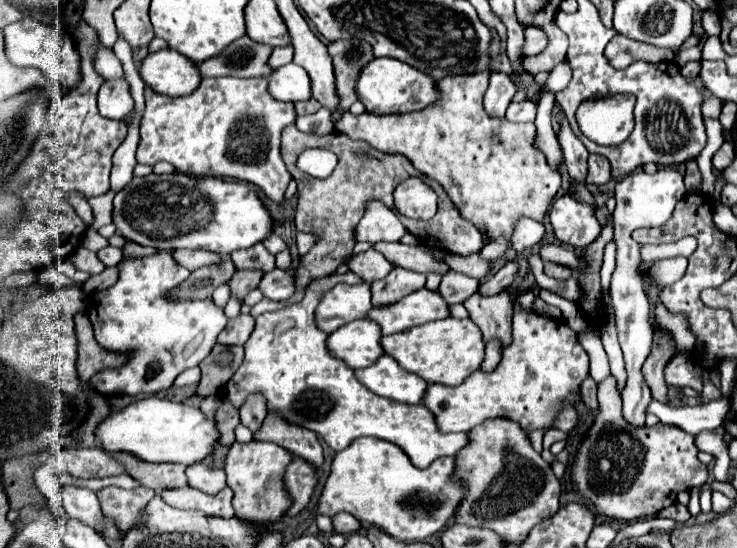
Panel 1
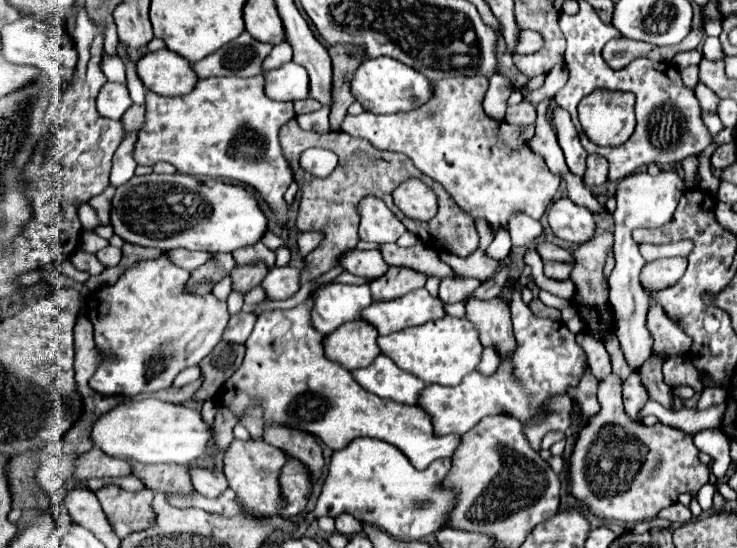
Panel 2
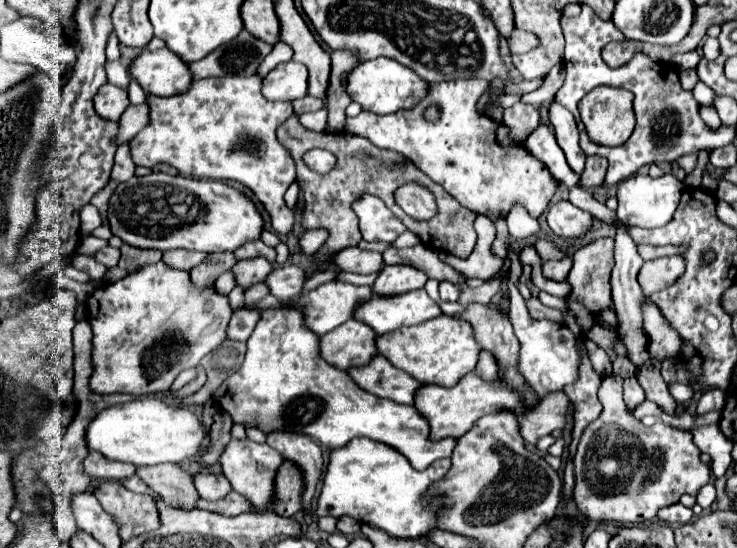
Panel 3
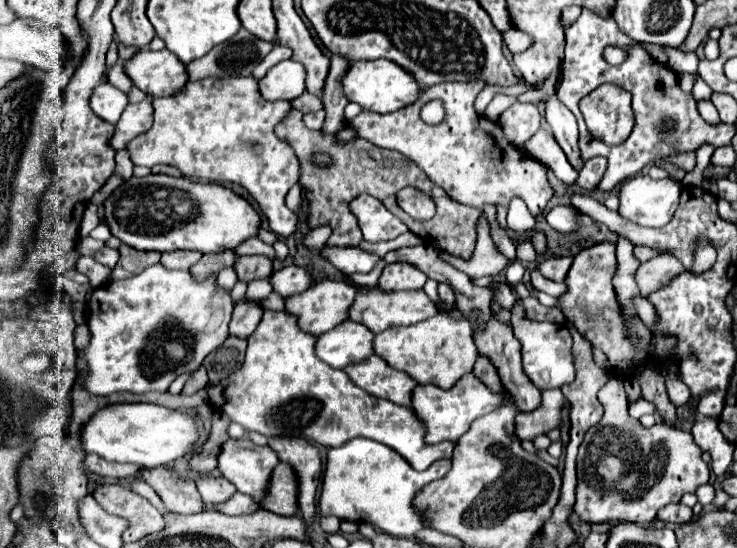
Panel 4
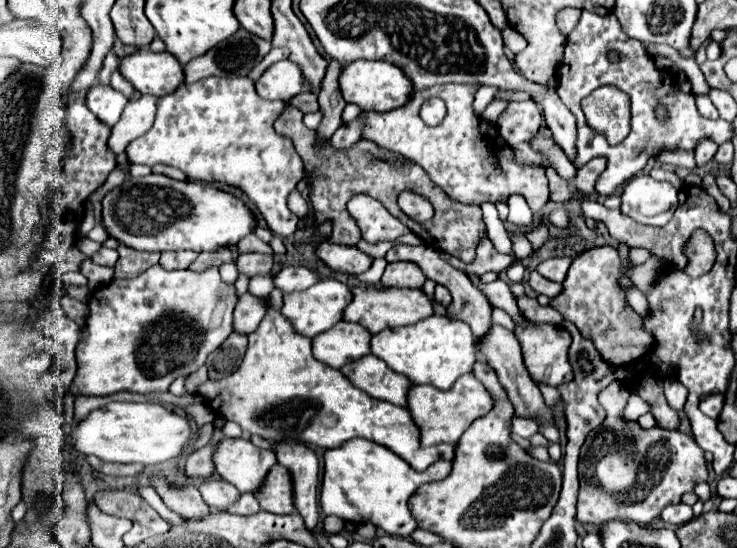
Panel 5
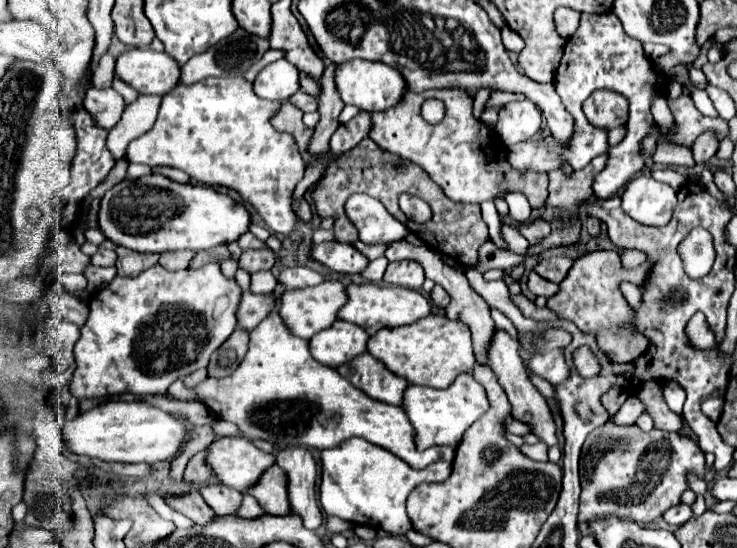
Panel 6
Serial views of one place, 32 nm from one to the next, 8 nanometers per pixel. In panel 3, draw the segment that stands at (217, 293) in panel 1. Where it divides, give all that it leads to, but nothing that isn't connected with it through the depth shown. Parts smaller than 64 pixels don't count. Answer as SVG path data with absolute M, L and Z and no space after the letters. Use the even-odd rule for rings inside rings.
M231 270L220 275L214 284L216 292L225 296L227 296L232 291L235 285L235 278Z

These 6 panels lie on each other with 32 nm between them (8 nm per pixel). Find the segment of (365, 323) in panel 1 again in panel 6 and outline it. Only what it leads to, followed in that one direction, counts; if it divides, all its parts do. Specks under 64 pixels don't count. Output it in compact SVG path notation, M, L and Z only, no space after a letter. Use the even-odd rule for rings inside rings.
M336 320L330 328L324 328L316 336L312 336L308 344L314 360L330 368L336 368L346 360L352 360L354 356L362 354L366 350L368 338L370 336L364 328L352 322Z

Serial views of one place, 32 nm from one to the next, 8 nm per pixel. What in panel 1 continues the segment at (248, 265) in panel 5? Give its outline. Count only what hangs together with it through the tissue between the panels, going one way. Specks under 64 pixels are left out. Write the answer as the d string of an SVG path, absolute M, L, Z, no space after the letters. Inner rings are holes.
M236 270L232 280L230 280L230 290L232 290L232 296L244 300L244 296L258 288L260 280L262 280L264 272L262 270Z

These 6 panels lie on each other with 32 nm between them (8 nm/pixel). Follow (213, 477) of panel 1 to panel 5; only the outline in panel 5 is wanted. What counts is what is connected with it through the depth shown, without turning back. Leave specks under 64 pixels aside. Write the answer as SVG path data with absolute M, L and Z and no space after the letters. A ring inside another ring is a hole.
M204 480L198 484L198 490L204 502L218 512L226 512L228 506L240 498L240 492L236 492L236 488L224 480Z

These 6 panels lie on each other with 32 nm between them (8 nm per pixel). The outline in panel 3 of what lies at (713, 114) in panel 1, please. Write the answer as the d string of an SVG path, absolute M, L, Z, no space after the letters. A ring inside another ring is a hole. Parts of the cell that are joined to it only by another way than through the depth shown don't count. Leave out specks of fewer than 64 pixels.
M702 80L694 86L694 96L696 96L696 100L700 102L700 104L712 104L712 98L714 98L714 92L708 88L708 86L704 86L702 84Z

